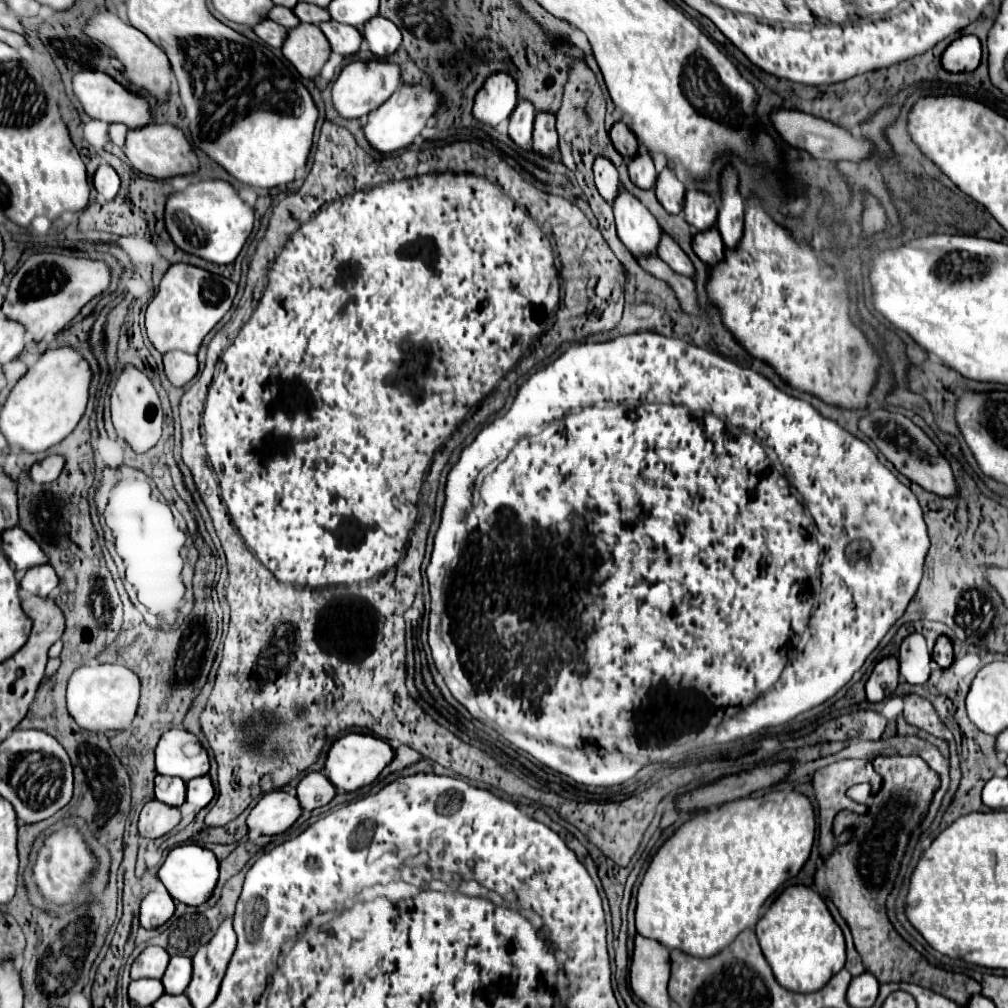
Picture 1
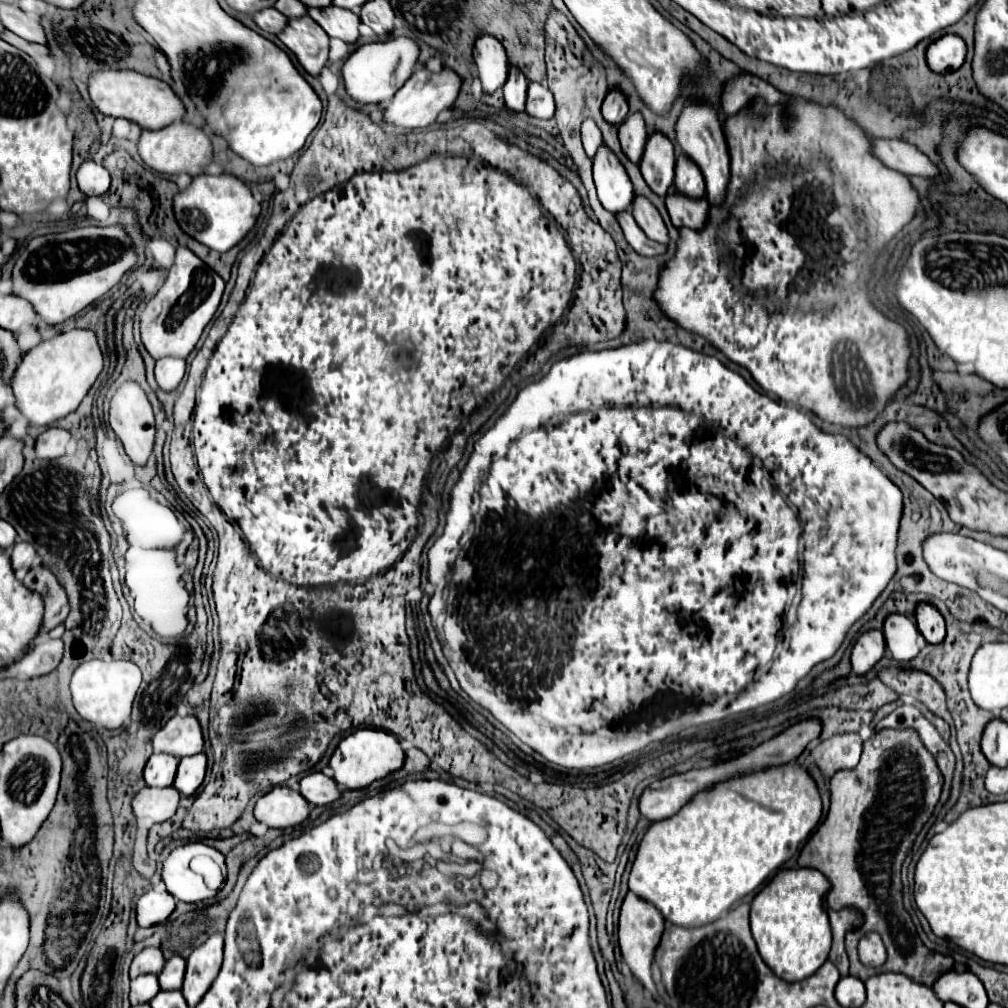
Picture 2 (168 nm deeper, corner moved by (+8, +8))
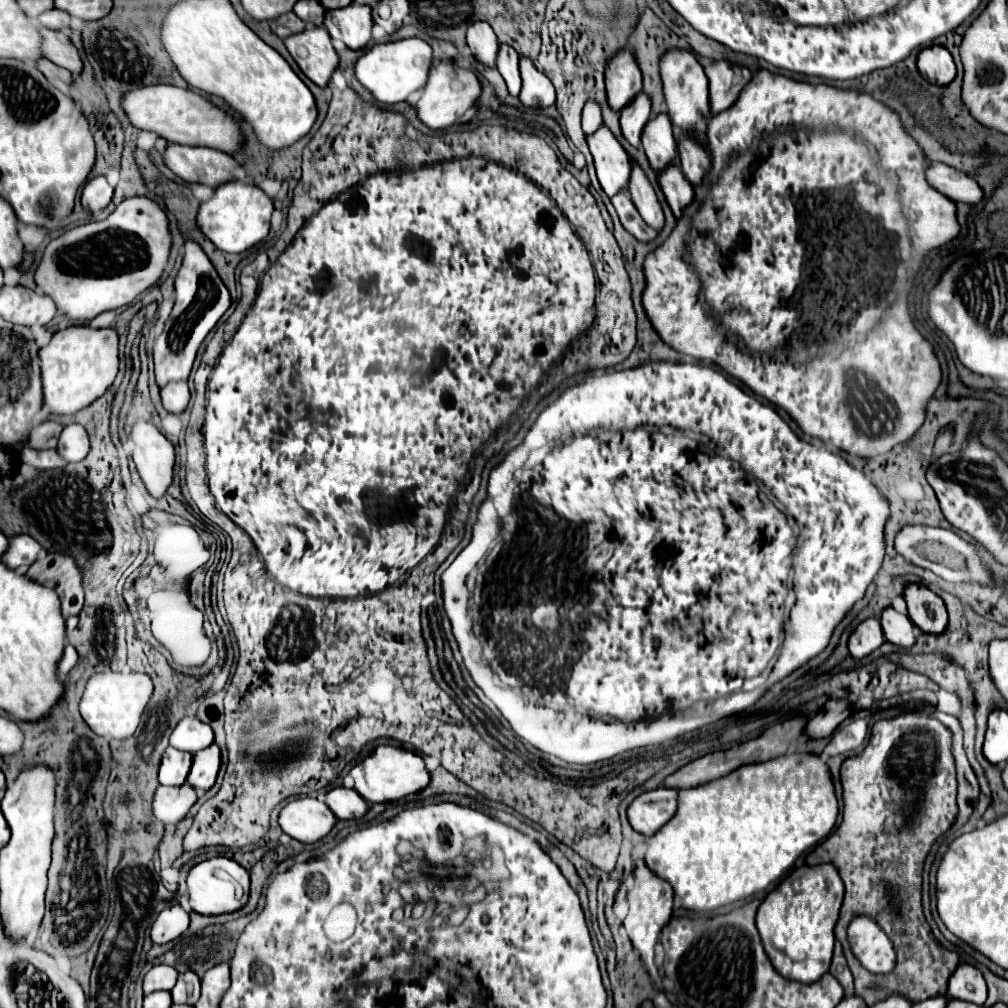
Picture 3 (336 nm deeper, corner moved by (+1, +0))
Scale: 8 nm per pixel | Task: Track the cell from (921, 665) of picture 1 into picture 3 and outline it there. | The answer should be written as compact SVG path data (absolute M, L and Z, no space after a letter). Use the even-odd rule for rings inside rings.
M886 607L880 615L880 625L882 625L882 631L884 631L884 637L902 647L902 649L908 649L914 645L916 641L916 627L912 625L912 621L898 613L894 607Z

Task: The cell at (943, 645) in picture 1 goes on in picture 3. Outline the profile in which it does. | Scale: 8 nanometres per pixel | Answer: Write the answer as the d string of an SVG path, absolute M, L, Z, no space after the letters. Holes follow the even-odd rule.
M910 583L904 589L904 601L908 605L908 617L924 633L938 635L946 629L946 607L944 601L932 593L926 585Z

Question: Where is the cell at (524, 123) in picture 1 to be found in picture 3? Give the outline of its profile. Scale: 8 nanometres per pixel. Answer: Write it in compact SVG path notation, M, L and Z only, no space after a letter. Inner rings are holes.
M500 43L496 55L496 69L504 77L508 91L516 97L520 93L520 71L518 71L518 53L508 45Z

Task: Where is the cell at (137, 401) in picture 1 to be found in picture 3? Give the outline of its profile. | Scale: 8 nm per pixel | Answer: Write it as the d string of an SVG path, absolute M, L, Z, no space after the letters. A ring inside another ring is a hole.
M148 421L134 423L132 441L136 443L132 459L148 493L156 499L164 497L174 475L174 445Z

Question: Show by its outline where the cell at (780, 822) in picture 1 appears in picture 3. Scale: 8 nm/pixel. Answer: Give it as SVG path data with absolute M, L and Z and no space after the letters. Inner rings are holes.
M790 753L764 763L742 765L732 773L694 789L678 791L676 815L646 845L648 867L670 881L682 897L682 907L712 911L746 899L778 881L794 861L810 847L828 837L838 819L838 799L828 765L814 753Z

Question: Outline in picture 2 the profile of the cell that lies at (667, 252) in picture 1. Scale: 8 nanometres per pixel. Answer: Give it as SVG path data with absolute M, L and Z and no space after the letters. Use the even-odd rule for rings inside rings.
M635 195L635 201L633 201L633 217L637 221L637 225L645 231L645 235L651 239L651 241L657 241L661 245L669 245L669 233L667 233L667 227L659 215L659 211L641 195Z

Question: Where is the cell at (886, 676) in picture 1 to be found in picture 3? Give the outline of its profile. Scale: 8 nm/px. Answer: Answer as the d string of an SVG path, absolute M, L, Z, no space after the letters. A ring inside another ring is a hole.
M868 617L862 623L858 623L854 633L850 635L848 649L850 649L852 657L860 659L860 657L872 653L874 649L878 649L882 643L884 643L884 633L882 633L880 621L876 617Z

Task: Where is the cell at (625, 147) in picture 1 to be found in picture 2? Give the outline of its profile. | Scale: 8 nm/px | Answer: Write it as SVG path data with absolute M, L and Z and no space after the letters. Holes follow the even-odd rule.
M609 91L605 101L603 101L603 119L613 125L613 127L619 127L625 119L627 119L627 101L625 97L619 93L619 91Z

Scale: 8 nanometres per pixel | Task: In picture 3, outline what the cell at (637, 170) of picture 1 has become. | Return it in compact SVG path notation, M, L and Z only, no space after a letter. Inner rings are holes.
M640 91L636 99L632 99L632 103L620 109L622 133L634 147L640 147L640 135L648 119L650 119L650 99L644 91Z

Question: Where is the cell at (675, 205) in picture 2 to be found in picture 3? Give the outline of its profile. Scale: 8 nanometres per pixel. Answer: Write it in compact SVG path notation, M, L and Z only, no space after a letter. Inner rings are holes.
M672 161L664 171L660 171L658 181L660 181L660 187L662 187L674 215L680 217L684 207L688 207L694 197L690 181L684 177L684 173L676 161Z

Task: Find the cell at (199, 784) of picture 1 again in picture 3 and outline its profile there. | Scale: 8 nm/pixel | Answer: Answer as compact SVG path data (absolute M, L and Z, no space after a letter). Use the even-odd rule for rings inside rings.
M214 743L208 749L202 749L200 753L194 755L188 783L200 793L208 791L214 785L218 771L220 771L220 747Z

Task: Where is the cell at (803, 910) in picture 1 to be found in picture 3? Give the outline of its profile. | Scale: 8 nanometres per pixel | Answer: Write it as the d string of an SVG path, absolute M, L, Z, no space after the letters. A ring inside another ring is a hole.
M832 863L798 867L766 895L756 915L756 927L774 969L782 977L814 983L828 971L834 950L834 925L842 899L844 883Z

